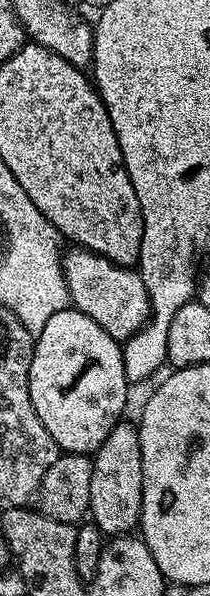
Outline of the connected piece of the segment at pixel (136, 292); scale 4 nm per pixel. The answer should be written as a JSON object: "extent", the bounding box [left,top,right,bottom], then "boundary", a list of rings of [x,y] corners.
{"extent":[62,248,150,340],"boundary":[[[70,248],[70,251],[65,251],[62,271],[73,309],[84,312],[84,316],[92,316],[108,336],[125,340],[146,325],[150,317],[150,301],[137,269],[122,266],[91,250]]]}

